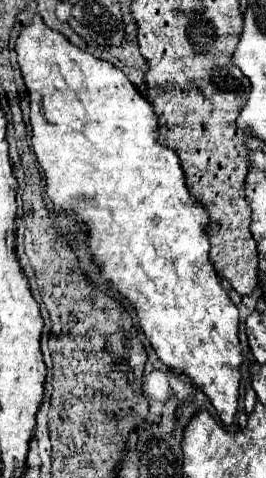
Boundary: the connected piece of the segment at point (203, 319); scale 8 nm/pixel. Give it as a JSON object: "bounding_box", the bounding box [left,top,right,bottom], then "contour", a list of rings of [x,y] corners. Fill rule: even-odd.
{"bounding_box":[16,16,244,426],"contour":[[[34,16],[30,26],[22,28],[16,40],[16,54],[18,54],[18,66],[22,70],[26,88],[28,88],[28,96],[30,96],[30,126],[32,126],[32,146],[34,146],[34,154],[38,158],[38,164],[44,168],[46,174],[46,192],[52,198],[54,206],[58,212],[62,214],[70,214],[74,218],[80,218],[88,224],[90,228],[90,254],[96,258],[102,276],[110,282],[112,288],[120,290],[122,296],[128,298],[128,302],[136,308],[138,318],[140,318],[140,326],[144,330],[144,336],[148,338],[148,342],[152,344],[152,348],[156,350],[158,358],[168,366],[170,372],[174,372],[176,376],[186,376],[190,380],[192,386],[196,386],[198,390],[202,390],[210,404],[216,408],[220,420],[230,426],[234,422],[234,414],[238,410],[238,396],[240,396],[240,366],[244,362],[242,358],[242,346],[238,340],[238,308],[232,304],[232,300],[228,298],[228,294],[224,292],[224,288],[220,286],[220,278],[210,262],[210,236],[206,232],[206,226],[210,224],[210,216],[206,212],[206,208],[190,194],[188,186],[186,186],[186,178],[184,178],[184,170],[180,166],[180,158],[174,150],[164,148],[158,142],[158,118],[152,110],[152,106],[148,104],[148,100],[132,86],[132,82],[124,76],[122,70],[114,68],[112,64],[94,58],[92,54],[80,50],[78,46],[70,44],[60,32],[50,30],[44,26],[44,22],[40,20],[40,16]]]}

